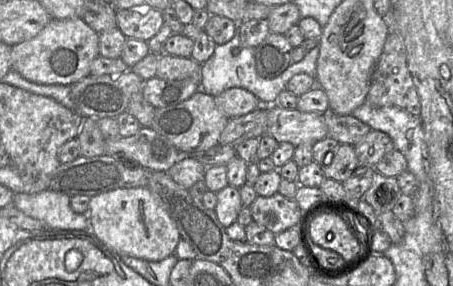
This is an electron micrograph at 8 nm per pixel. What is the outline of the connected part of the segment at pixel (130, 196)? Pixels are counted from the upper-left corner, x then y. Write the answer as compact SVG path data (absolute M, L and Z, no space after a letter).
M147 186L117 188L92 196L88 218L88 231L119 255L160 261L175 253L181 238L164 205Z

